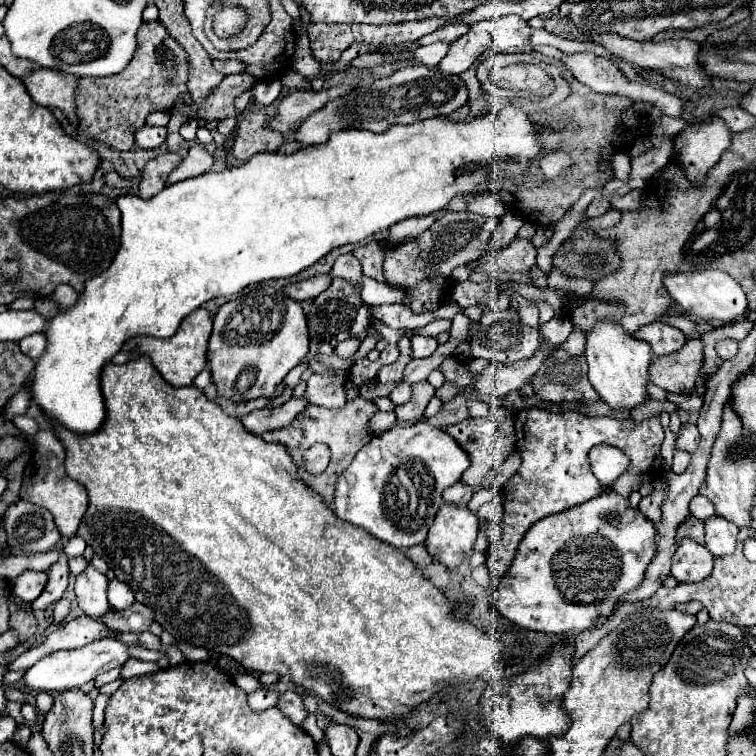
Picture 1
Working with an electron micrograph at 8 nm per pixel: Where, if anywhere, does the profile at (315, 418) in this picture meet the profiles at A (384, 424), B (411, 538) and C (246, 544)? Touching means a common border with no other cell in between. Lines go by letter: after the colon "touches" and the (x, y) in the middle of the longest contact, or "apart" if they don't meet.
A: touches (368, 424)
B: touches (347, 467)
C: touches (285, 448)

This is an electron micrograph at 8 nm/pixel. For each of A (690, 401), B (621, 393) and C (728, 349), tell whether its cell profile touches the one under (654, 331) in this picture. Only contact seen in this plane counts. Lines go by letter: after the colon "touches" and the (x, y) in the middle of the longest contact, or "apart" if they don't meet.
A: apart
B: touches (645, 342)
C: apart

